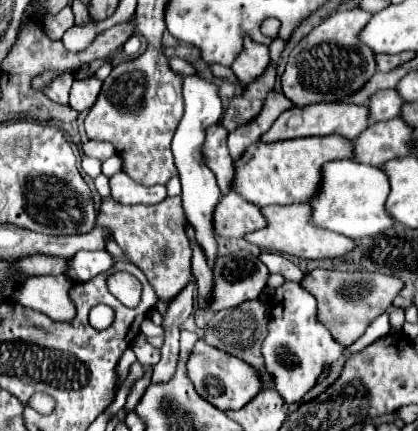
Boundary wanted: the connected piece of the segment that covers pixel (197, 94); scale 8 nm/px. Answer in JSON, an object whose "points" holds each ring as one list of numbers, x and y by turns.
{"points":[[190,75,184,79,184,117,176,129,176,135,172,139,172,153,176,159,178,175,182,181,182,207,188,223,194,227,196,233,196,243,200,249,206,253,206,261,210,269,214,269,216,253,218,253,218,243,216,243,216,233,214,233,214,209,220,201,220,189,216,185,216,177,212,169,206,165,202,145,206,137,206,129,210,125,216,125,222,115,222,101,218,97,216,85,200,75]]}

